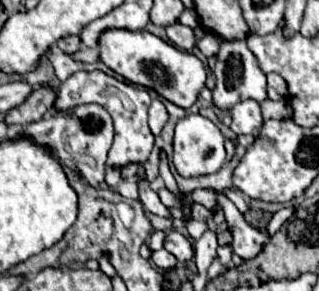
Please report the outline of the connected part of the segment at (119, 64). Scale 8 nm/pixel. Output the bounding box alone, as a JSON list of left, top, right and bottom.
[99,29,205,109]

